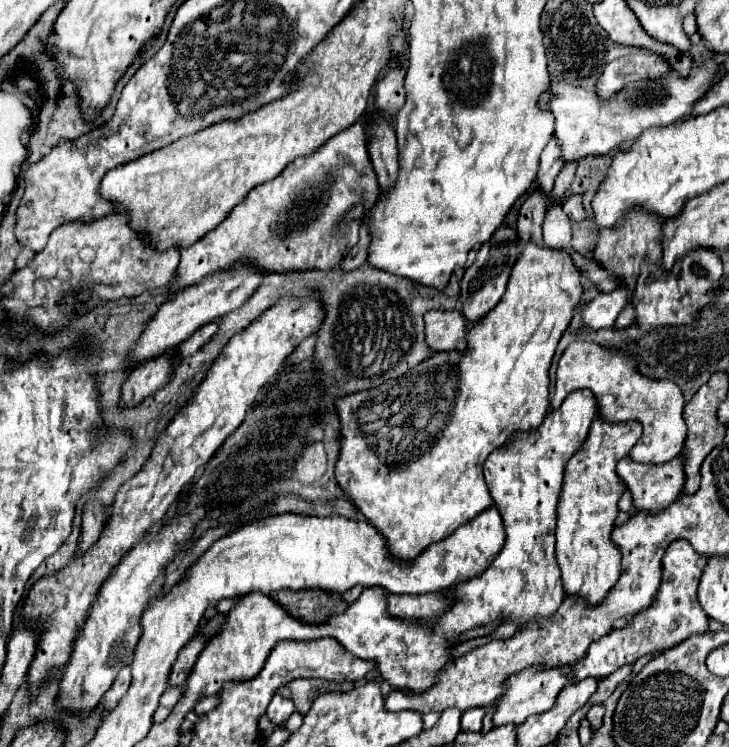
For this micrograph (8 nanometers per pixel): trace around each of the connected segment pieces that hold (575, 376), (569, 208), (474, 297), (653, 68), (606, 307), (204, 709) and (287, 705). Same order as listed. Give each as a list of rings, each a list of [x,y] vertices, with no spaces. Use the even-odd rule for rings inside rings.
[[[595,342],[569,344],[557,366],[551,408],[559,408],[567,394],[581,388],[589,388],[595,394],[599,414],[607,422],[643,422],[643,436],[629,452],[633,460],[645,464],[663,464],[681,452],[687,438],[687,424],[683,418],[683,392],[677,388],[677,384],[669,380],[655,380],[645,374],[641,376],[641,372],[637,370],[637,360],[631,354]]]
[[[569,196],[567,202],[563,204],[563,210],[573,222],[587,222],[589,220],[585,214],[585,208],[581,204],[581,196]]]
[[[501,224],[493,232],[489,242],[485,242],[479,248],[475,264],[465,270],[465,276],[461,280],[461,304],[463,304],[463,314],[465,314],[469,324],[483,318],[501,300],[501,296],[507,288],[511,268],[513,268],[515,260],[519,258],[519,252],[521,252],[521,238],[519,238],[515,228],[505,226],[505,224]]]
[[[637,48],[629,56],[621,56],[609,62],[597,82],[597,92],[601,98],[609,98],[623,86],[639,80],[655,80],[663,72],[669,72],[669,60],[653,50]]]
[[[623,286],[615,288],[613,292],[599,294],[587,304],[583,312],[583,322],[595,330],[611,328],[619,312],[631,302],[631,298],[633,298],[633,292],[629,292],[629,288],[623,288]]]
[[[216,696],[205,697],[197,702],[194,711],[198,715],[202,715],[217,707],[219,703],[220,700]]]
[[[273,696],[273,700],[267,706],[267,718],[275,724],[281,726],[285,724],[285,720],[295,712],[295,704],[289,698],[281,698],[281,696]]]

